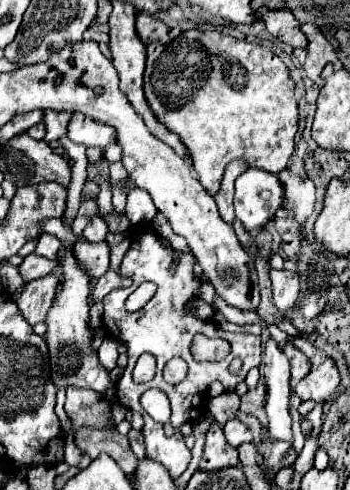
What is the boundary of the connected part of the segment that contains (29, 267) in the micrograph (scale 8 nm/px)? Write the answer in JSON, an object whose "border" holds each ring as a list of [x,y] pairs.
{"border":[[[30,254],[30,256],[24,258],[24,262],[22,262],[22,266],[18,270],[20,270],[22,278],[26,282],[30,282],[30,280],[36,280],[36,278],[42,278],[42,276],[50,274],[54,268],[56,268],[56,262],[54,260],[46,260],[42,256]]]}

